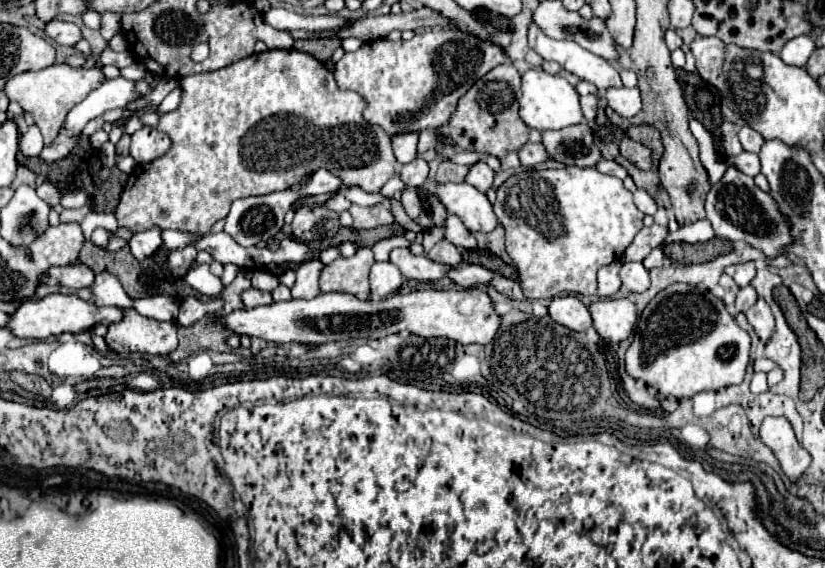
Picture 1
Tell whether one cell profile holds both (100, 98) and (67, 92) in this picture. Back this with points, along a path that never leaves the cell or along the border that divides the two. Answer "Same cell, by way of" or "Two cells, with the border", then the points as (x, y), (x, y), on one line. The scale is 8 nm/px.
Two cells, with the border (46, 146), (52, 145), (53, 141), (56, 141), (69, 111), (83, 101), (91, 91), (103, 85), (106, 80)

